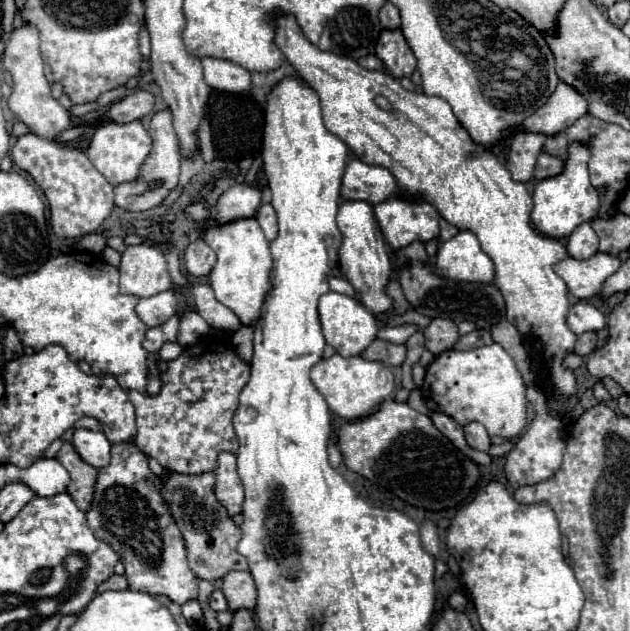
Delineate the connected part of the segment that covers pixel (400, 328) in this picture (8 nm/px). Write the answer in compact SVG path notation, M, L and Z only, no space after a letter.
M396 325L396 327L380 327L378 331L378 337L380 339L386 339L390 343L406 343L410 335L416 333L416 325Z

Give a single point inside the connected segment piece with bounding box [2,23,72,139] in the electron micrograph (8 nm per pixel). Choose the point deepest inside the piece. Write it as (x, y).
(31, 102)

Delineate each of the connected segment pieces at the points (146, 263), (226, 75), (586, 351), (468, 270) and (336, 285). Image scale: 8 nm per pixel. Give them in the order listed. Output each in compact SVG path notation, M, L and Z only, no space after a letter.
M132 245L122 253L120 263L122 293L152 297L172 289L172 279L164 255L150 245Z
M202 57L202 67L206 73L206 83L212 89L228 93L248 93L252 87L250 71L246 71L238 63L216 57Z
M590 331L590 333L578 337L578 341L576 341L576 345L574 345L574 353L586 357L586 355L590 355L590 353L594 351L594 347L596 347L596 333Z
M460 231L440 245L436 253L436 273L454 281L488 285L494 281L494 263L470 231Z
M332 277L330 279L330 289L336 291L336 293L346 293L346 295L354 297L354 289L352 289L352 285L344 277Z

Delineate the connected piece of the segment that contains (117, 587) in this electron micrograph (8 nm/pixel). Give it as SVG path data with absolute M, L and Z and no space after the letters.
M112 575L108 581L104 581L100 587L98 587L98 593L104 593L108 589L114 589L114 591L124 591L128 585L126 585L126 577L124 575Z

